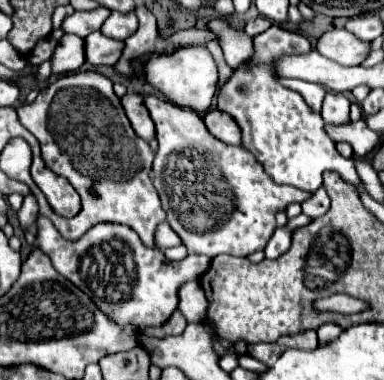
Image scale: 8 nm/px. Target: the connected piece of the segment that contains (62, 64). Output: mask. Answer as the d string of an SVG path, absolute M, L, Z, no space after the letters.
M64 35L52 55L52 71L54 73L72 73L78 71L84 61L84 39L78 35Z

